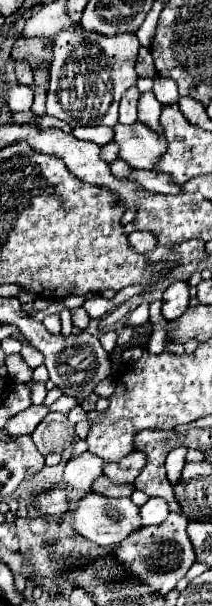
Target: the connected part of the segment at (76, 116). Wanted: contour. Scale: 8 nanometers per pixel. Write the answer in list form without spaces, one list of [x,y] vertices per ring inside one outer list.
[[[63,30],[53,36],[53,64],[47,92],[47,114],[77,126],[115,126],[117,106],[129,90],[135,86],[137,72],[135,60],[139,52],[139,40],[135,34],[103,36],[95,32]]]

